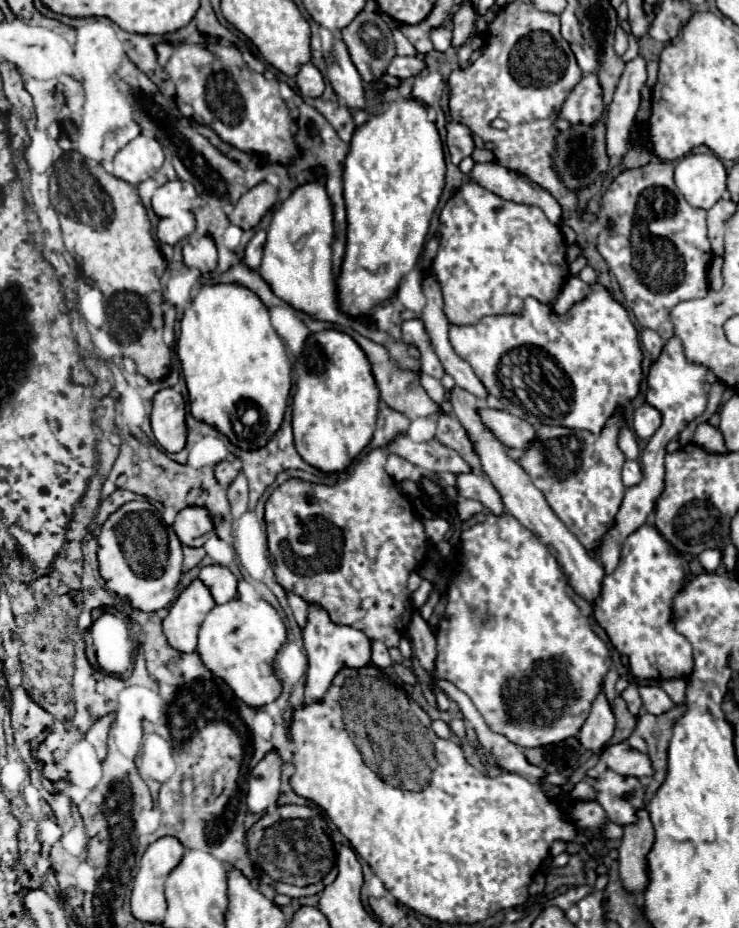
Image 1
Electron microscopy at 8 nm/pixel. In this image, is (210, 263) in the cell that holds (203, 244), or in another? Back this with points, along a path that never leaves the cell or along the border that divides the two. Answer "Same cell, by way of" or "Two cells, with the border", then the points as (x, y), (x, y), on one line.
Same cell, by way of (208, 254)

